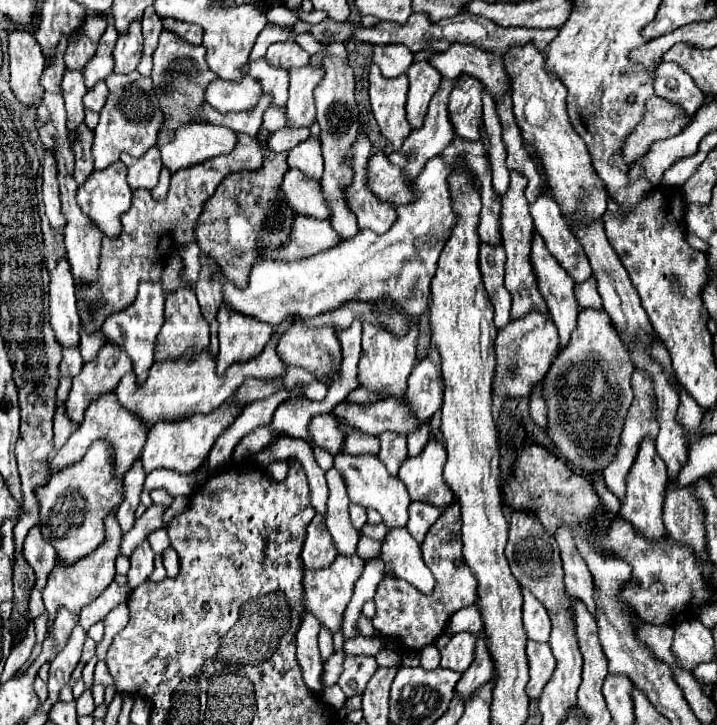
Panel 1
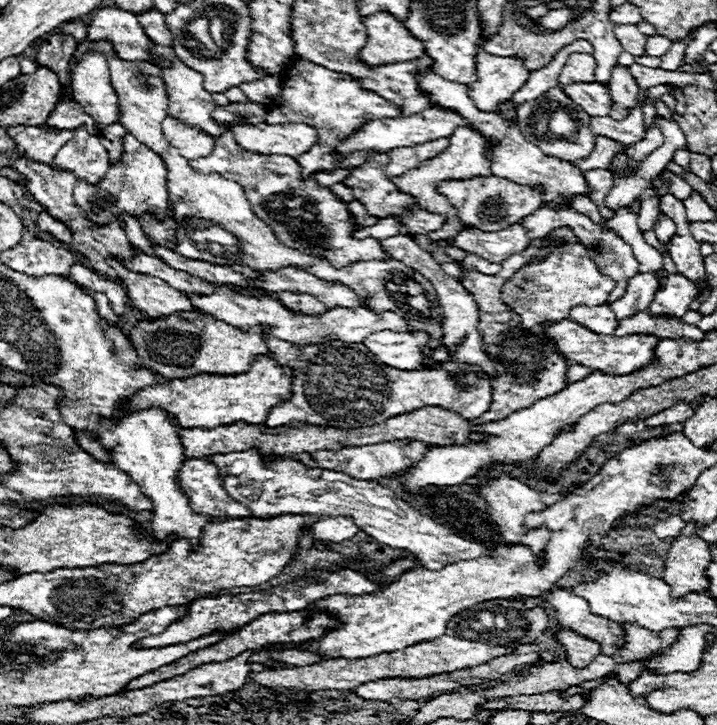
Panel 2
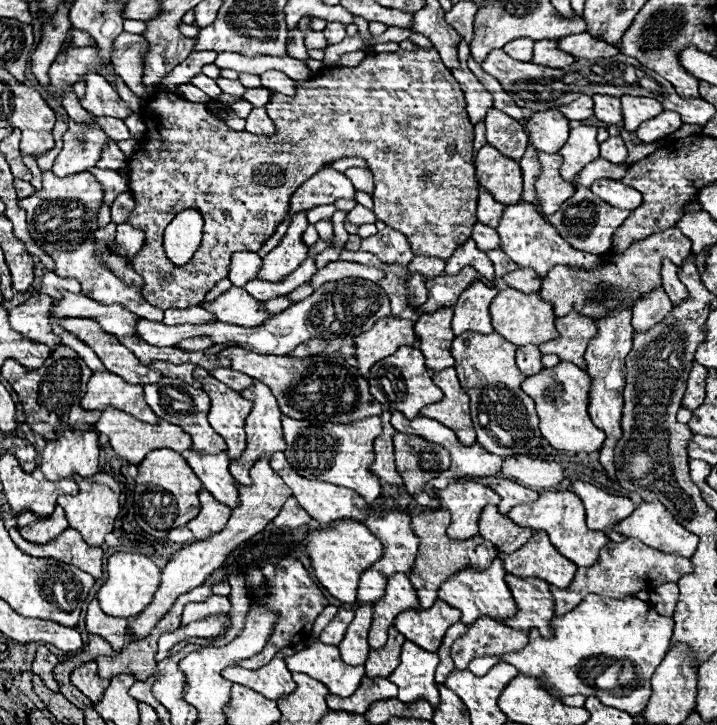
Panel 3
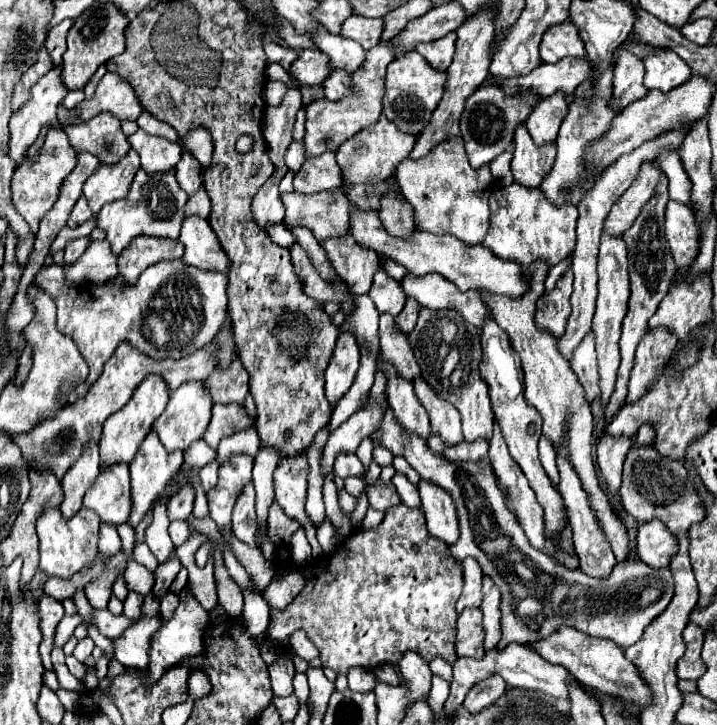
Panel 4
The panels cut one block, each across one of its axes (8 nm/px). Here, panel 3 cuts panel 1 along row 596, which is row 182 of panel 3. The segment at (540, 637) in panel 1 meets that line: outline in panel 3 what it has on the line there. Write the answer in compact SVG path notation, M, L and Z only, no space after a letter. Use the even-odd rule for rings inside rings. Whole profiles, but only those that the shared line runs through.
M528 146L526 154L520 160L520 168L522 168L522 178L524 178L522 200L534 204L534 202L538 202L534 198L534 178L538 178L538 172L542 172L538 166L538 150L534 146Z

